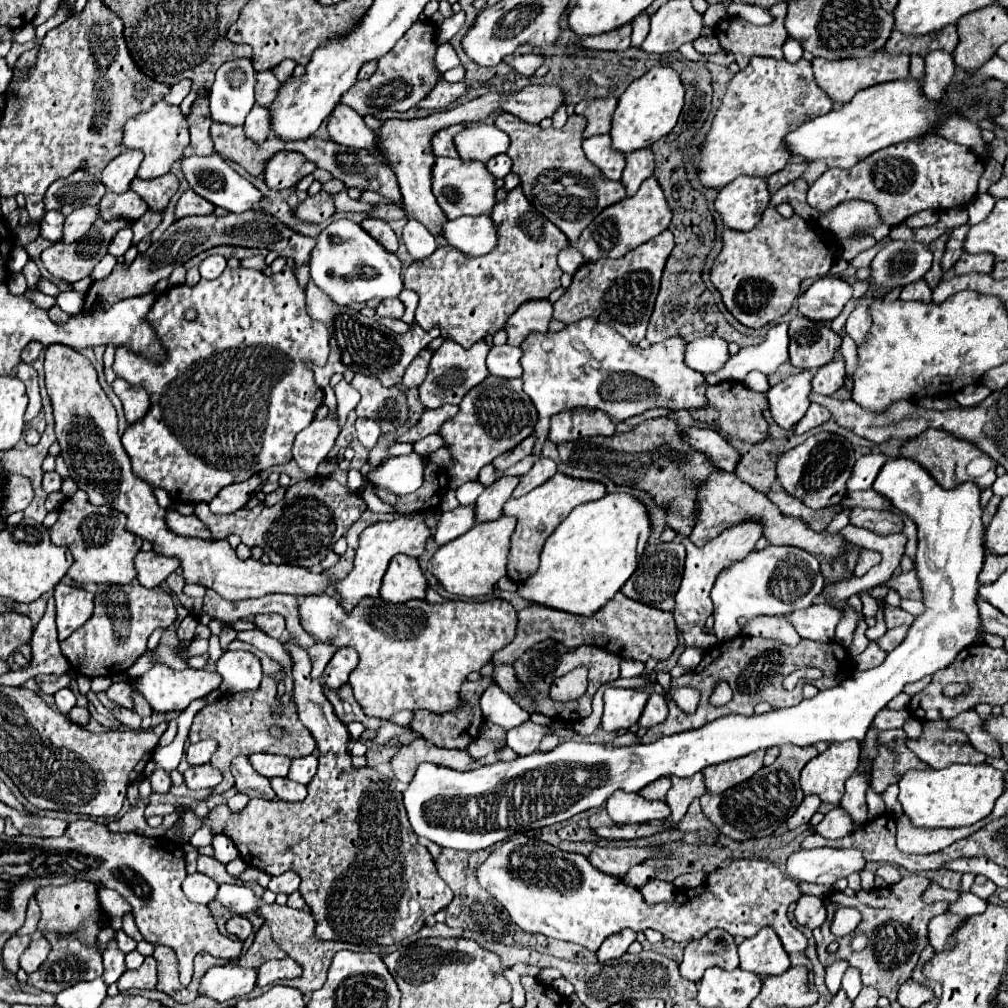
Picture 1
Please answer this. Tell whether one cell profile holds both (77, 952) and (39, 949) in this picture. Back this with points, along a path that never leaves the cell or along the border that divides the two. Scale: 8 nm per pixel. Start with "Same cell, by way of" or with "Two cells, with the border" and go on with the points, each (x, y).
Two cells, with the border (29, 974), (37, 971), (47, 960), (51, 952), (51, 944), (44, 936), (44, 933)

